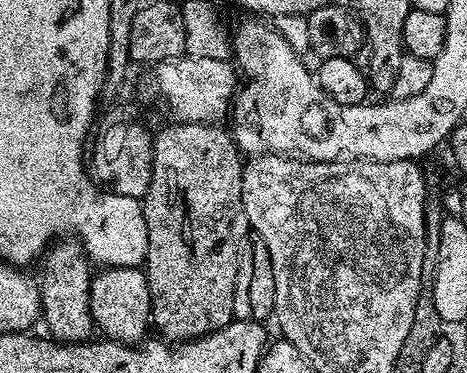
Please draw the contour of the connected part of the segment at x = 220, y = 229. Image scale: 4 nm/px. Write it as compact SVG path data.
M171 122L168 128L156 131L153 136L153 174L149 178L149 190L141 201L145 214L145 230L149 234L145 271L149 290L151 291L151 322L157 329L158 335L168 342L186 342L197 336L208 336L211 332L221 330L231 323L233 310L233 294L237 286L237 266L243 242L249 235L249 225L245 218L245 202L241 202L241 178L243 177L244 157L235 144L234 135L227 132L218 123L205 124L202 122Z

